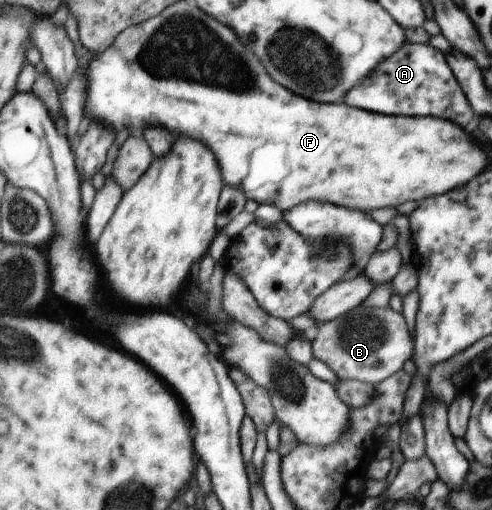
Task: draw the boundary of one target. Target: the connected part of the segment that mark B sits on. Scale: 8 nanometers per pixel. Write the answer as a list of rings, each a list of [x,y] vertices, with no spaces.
[[[356,306],[341,316],[318,324],[311,340],[311,355],[325,363],[338,380],[375,384],[395,374],[412,355],[412,337],[406,335],[402,314],[389,306]]]

